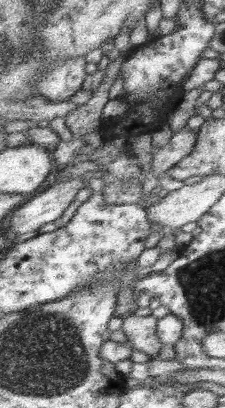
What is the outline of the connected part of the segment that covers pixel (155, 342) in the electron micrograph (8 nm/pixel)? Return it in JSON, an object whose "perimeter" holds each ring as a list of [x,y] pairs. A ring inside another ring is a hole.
{"perimeter":[[[129,313],[123,317],[121,329],[133,348],[144,352],[150,358],[157,358],[164,345],[158,335],[158,322],[159,319],[154,314],[135,316]]]}

